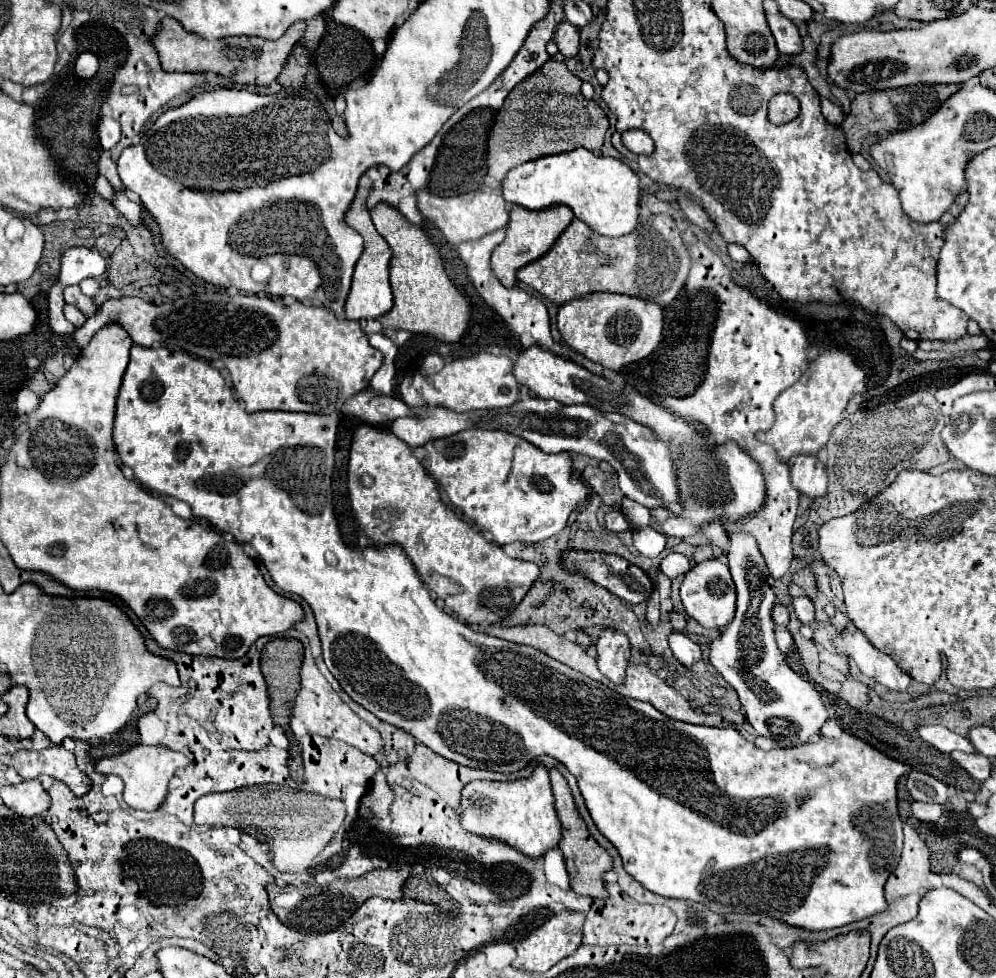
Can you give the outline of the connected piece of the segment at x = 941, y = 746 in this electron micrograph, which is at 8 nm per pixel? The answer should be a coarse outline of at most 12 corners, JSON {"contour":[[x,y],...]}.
{"contour":[[923,725],[917,733],[943,753],[975,753],[967,737],[943,725]]}

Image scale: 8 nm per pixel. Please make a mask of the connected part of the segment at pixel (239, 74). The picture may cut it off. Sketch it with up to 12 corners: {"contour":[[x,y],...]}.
{"contour":[[161,19],[151,37],[165,71],[217,73],[269,87],[305,21],[277,41],[205,41]]}

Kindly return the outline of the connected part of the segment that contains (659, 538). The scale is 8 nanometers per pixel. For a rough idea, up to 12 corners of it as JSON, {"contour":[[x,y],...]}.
{"contour":[[651,527],[633,533],[633,545],[645,557],[665,549],[666,536]]}

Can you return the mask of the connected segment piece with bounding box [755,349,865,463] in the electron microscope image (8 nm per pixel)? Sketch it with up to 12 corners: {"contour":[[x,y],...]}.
{"contour":[[823,351],[757,433],[783,463],[817,455],[865,373]]}

